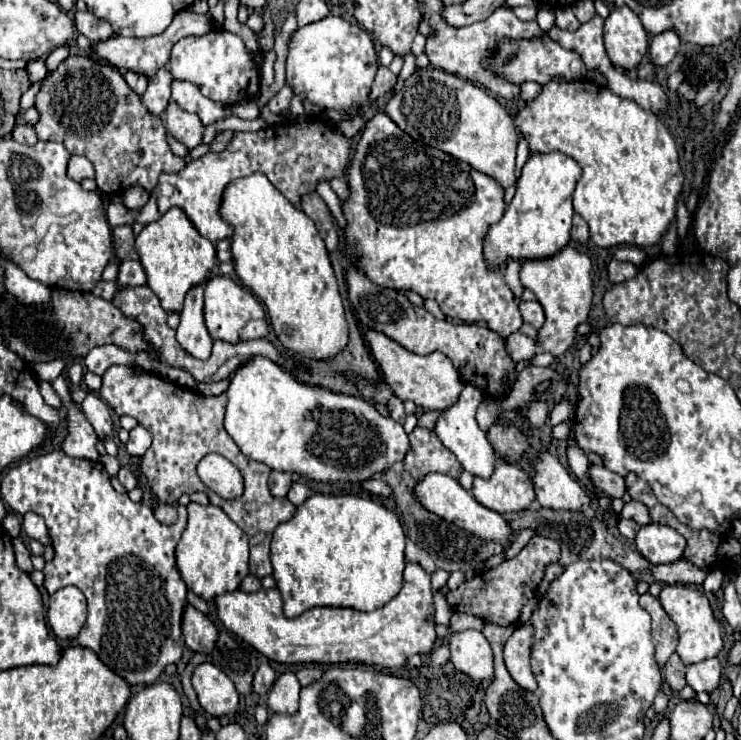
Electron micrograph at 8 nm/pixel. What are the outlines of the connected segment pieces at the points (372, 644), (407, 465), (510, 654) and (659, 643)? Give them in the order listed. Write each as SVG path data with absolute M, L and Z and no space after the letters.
M412 562L404 568L404 582L398 596L374 612L320 606L290 620L282 614L282 596L278 590L258 590L254 594L236 590L218 596L216 606L228 630L254 646L268 660L280 664L348 662L372 668L402 668L410 656L428 654L436 644L430 574Z
M440 444L432 446L432 450L410 450L404 456L404 470L418 482L422 480L428 472L440 472L440 474L448 474L452 478L458 480L462 468L458 458Z
M522 624L516 628L516 632L508 638L504 646L504 660L510 676L520 684L524 690L534 692L538 688L538 682L530 668L530 648L534 644L534 628L532 624Z
M648 592L642 594L640 606L652 616L652 640L656 646L656 662L660 666L664 666L666 660L670 658L670 654L674 654L674 650L676 650L676 642L678 642L676 624L672 624L670 616L664 612L658 598L654 598L652 594L648 594Z

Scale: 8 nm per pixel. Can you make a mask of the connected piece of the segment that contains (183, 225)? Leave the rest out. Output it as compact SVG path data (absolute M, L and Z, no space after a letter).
M170 208L162 218L146 224L136 236L136 252L148 276L148 286L160 298L160 304L168 314L182 312L186 292L200 284L216 264L214 244L200 236L200 232L180 208Z

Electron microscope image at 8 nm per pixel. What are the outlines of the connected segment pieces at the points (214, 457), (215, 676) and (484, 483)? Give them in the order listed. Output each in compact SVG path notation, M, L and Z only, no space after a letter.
M206 454L198 464L198 476L220 498L234 500L243 493L244 483L240 471L220 454Z
M202 662L192 672L192 686L200 706L210 716L226 716L238 708L238 692L232 680L212 662Z
M504 460L496 464L492 478L474 478L472 494L480 504L500 514L526 510L536 498L532 478L520 466Z

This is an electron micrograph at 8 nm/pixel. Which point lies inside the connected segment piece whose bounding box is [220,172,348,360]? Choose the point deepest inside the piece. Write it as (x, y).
(278, 253)

